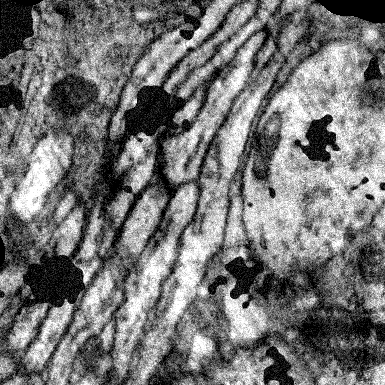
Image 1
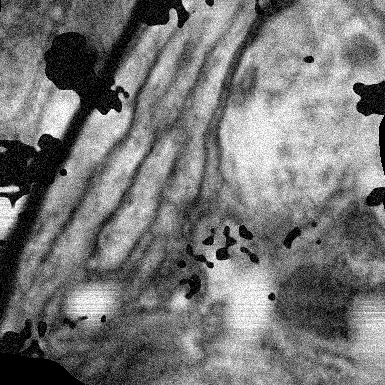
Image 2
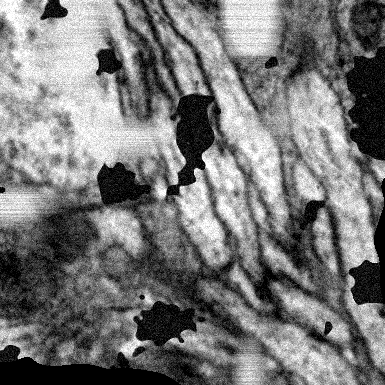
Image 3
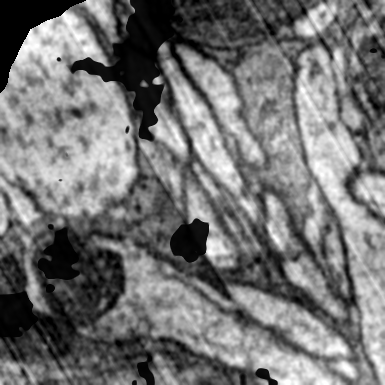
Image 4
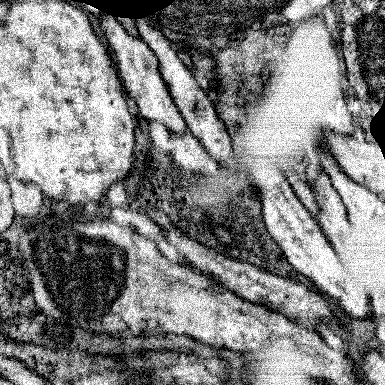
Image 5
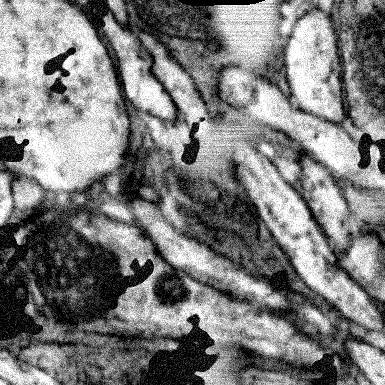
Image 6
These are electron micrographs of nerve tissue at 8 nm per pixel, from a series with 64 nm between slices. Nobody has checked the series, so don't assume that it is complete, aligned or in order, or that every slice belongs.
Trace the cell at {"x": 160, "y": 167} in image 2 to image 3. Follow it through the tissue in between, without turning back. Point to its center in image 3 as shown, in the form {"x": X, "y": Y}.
{"x": 192, "y": 194}

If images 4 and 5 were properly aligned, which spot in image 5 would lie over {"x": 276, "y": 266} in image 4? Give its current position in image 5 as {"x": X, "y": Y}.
{"x": 282, "y": 248}

